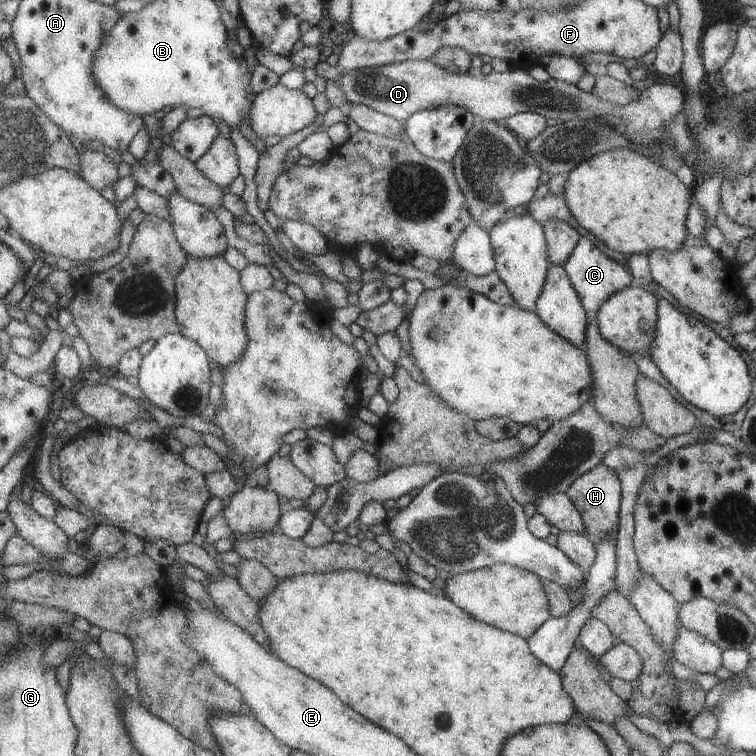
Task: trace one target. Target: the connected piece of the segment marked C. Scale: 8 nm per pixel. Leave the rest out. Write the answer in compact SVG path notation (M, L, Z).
M583 236L579 237L571 256L562 266L565 269L565 274L569 278L569 282L579 298L579 302L583 310L588 315L595 316L599 312L599 306L613 294L621 292L627 286L633 286L635 279L629 274L629 271L614 260L607 258L601 254L589 240L585 240Z

